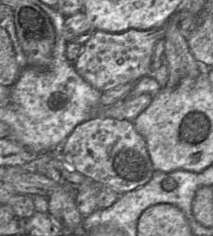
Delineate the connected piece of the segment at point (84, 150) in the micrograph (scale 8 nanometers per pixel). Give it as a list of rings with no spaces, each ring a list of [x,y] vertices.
[[[95,117],[77,125],[59,148],[60,158],[73,170],[88,177],[100,187],[108,187],[118,194],[137,189],[153,177],[153,168],[144,138],[135,130],[133,121],[111,117]]]

